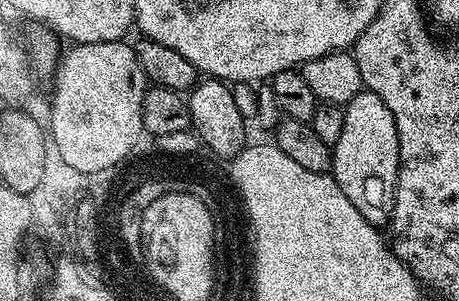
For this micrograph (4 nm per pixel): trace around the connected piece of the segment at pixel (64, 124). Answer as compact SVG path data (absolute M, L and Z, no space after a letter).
M114 40L113 42L97 42L96 44L75 44L68 47L65 55L62 57L61 63L57 68L57 77L59 76L59 85L55 88L55 97L51 100L51 128L49 124L49 140L57 151L58 159L63 160L75 168L81 169L95 169L104 168L109 170L110 168L118 169L119 163L130 154L135 148L135 143L138 142L139 136L144 135L143 130L143 99L147 93L149 87L149 81L146 74L141 70L141 62L137 62L137 54L134 47L123 40Z

